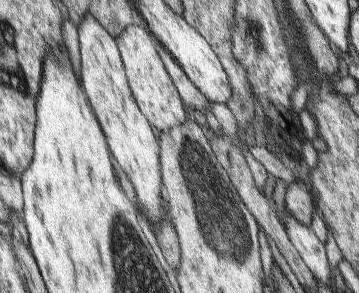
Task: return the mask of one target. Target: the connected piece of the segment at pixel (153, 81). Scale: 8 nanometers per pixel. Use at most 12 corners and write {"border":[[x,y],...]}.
{"border":[[148,32],[116,36],[130,92],[158,132],[189,112]]}

